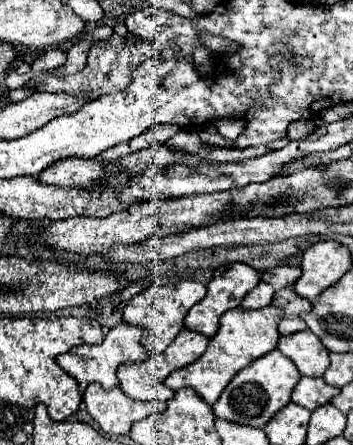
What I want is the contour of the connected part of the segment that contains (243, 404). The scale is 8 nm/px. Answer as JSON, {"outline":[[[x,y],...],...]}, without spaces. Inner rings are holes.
{"outline":[[[273,350],[259,360],[253,360],[249,366],[235,374],[235,378],[221,392],[219,400],[213,404],[213,412],[217,418],[231,420],[235,424],[263,428],[283,406],[291,402],[291,392],[299,378],[301,374],[293,360],[283,356],[279,350]]]}

